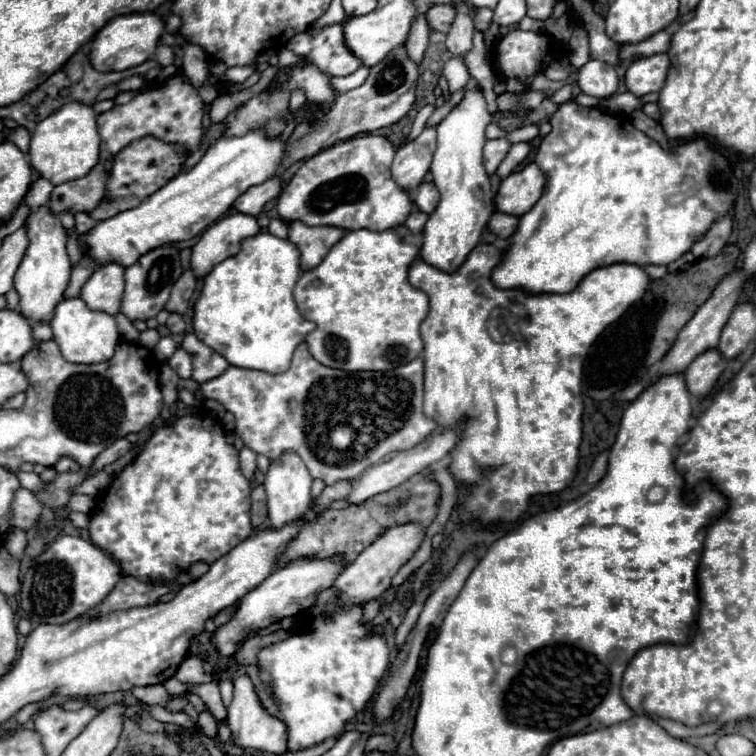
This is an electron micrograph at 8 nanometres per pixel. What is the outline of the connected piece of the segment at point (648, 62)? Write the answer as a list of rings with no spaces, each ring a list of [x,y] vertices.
[[[665,53],[633,61],[625,71],[627,91],[637,97],[643,97],[647,93],[657,93],[665,83],[667,67],[669,59]]]

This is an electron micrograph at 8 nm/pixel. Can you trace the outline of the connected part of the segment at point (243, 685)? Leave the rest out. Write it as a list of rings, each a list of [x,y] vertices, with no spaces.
[[[241,675],[235,679],[235,695],[233,695],[233,703],[227,709],[227,719],[229,719],[229,729],[233,733],[233,741],[239,747],[261,749],[261,751],[269,751],[275,755],[281,755],[287,751],[287,731],[289,729],[281,719],[271,715],[261,705],[261,699],[259,699],[249,675]]]

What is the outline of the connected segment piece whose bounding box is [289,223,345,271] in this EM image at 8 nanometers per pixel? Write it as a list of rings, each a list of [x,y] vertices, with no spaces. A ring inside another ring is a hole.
[[[291,223],[289,241],[295,243],[301,253],[301,271],[317,267],[343,233],[345,231],[337,227],[307,227],[303,223]]]

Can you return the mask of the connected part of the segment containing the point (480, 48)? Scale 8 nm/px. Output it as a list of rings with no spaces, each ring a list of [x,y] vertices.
[[[475,31],[475,39],[473,39],[473,51],[467,53],[465,63],[469,67],[471,77],[475,77],[479,81],[479,87],[485,95],[487,101],[487,109],[489,113],[497,113],[497,105],[495,105],[495,93],[493,93],[493,83],[495,83],[495,75],[491,73],[489,65],[487,65],[487,55],[485,55],[485,45],[483,45],[483,33]]]

